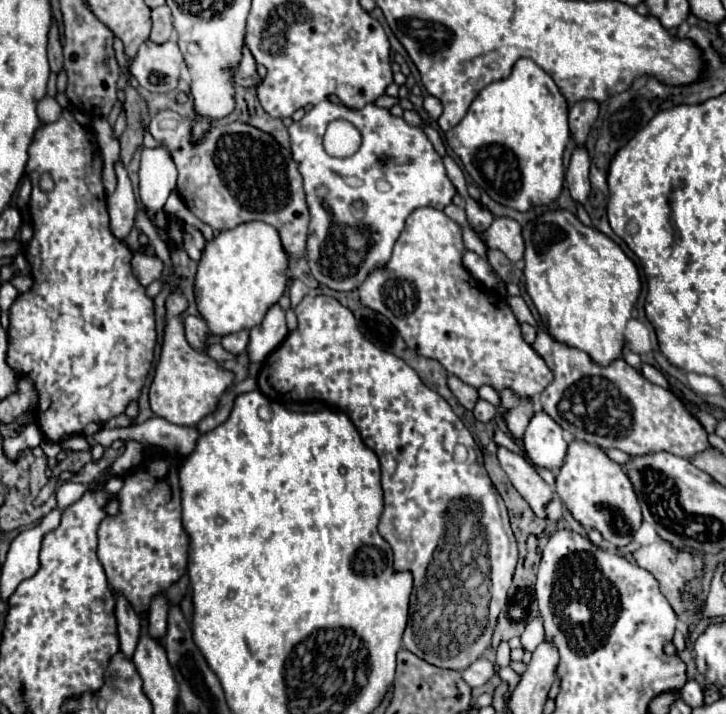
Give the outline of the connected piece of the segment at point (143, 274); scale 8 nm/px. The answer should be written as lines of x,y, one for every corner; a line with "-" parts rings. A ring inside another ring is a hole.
134,253
132,255
132,273
134,277
140,281
140,285
150,285
152,281
160,279
164,269
164,263
158,257
150,257
150,255
142,255
142,253

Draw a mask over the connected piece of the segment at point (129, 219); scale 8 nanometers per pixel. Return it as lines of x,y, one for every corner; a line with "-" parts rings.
116,163
116,177
118,177
118,187
116,191
108,197
108,213
110,213
110,231
116,239
124,241
126,235
134,227
134,217
136,217
136,199
132,193
130,179
126,175
126,169
122,163

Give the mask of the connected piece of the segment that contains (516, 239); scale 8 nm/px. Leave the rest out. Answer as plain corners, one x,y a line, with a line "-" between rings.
494,217
492,225
484,231
484,241
488,249
502,251
514,263
522,259
524,253
522,225
510,217

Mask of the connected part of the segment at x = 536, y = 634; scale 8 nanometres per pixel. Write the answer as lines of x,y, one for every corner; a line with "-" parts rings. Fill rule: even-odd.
536,617
534,621
530,621
528,625
526,625
526,629
524,629
524,633
522,633
522,647
526,649
526,651
534,651
540,643
542,643
542,619
540,617

